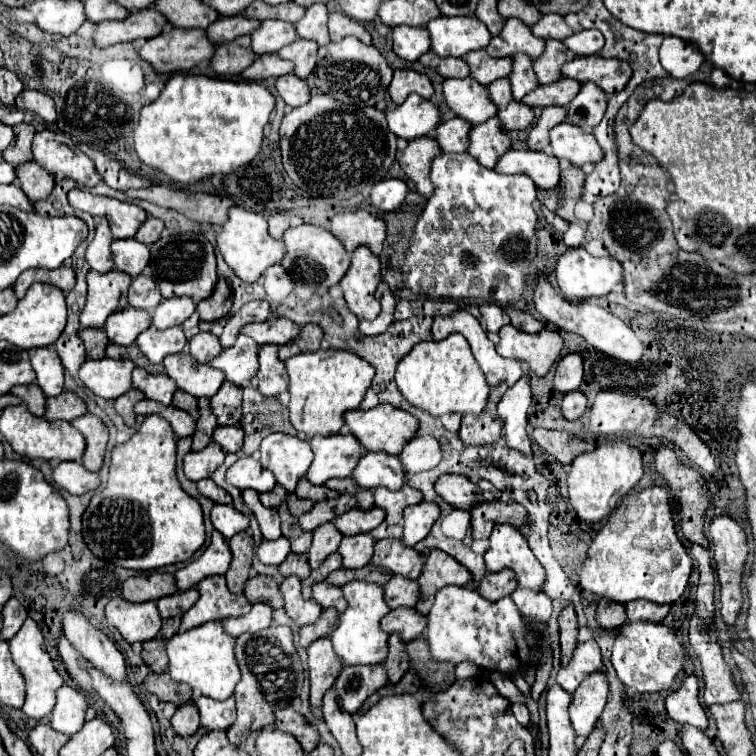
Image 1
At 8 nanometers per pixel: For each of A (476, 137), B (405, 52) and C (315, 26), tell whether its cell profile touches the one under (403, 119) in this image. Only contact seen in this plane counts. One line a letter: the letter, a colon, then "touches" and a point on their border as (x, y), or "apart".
A: apart
B: apart
C: apart

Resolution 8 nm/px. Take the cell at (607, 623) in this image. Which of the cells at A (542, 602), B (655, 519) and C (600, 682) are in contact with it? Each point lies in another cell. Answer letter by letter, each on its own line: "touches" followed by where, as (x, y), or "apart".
A: apart
B: touches (611, 599)
C: apart

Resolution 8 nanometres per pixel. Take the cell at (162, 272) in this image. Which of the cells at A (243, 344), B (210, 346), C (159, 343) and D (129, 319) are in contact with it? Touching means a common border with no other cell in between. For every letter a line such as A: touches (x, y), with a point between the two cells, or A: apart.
A: apart
B: apart
C: apart
D: apart

